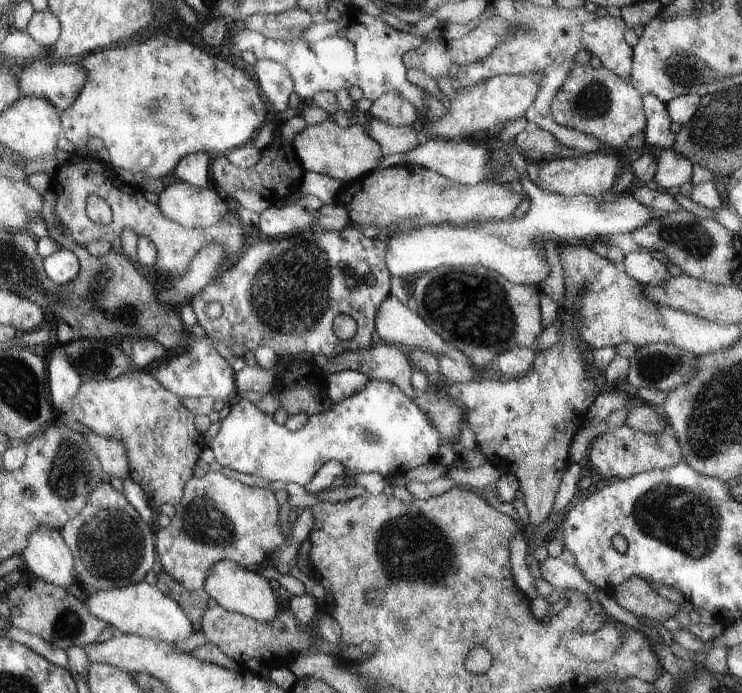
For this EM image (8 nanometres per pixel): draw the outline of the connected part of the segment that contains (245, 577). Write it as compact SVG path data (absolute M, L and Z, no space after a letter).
M221 560L215 566L211 566L211 570L205 578L203 590L223 610L243 614L247 618L253 618L255 622L273 622L273 618L279 616L279 604L275 602L275 590L269 588L269 582L265 578L261 578L259 574L245 570L243 566L239 566L235 562Z

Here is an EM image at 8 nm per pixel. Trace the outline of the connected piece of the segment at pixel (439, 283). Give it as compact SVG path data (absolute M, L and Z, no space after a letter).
M441 266L421 274L413 282L411 306L441 340L445 340L451 348L457 348L467 356L469 366L471 364L485 366L487 362L491 362L493 356L499 356L505 350L511 350L517 346L531 348L537 342L537 336L543 330L539 294L541 294L539 286L513 284L501 274L487 270L483 266Z

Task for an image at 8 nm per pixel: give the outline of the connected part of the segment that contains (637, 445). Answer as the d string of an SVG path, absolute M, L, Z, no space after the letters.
M627 424L603 432L601 436L593 438L587 448L591 472L609 480L625 480L649 470L665 470L669 466L679 464L683 456L677 438L669 430L663 430L661 434L645 434L629 428Z

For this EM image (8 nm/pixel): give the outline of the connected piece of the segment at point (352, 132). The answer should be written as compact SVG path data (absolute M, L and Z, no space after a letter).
M323 122L317 126L305 126L295 138L293 138L295 154L299 158L299 164L305 172L317 172L331 176L339 180L343 186L359 182L363 176L379 170L381 166L381 148L379 144L367 134L365 126L347 126L339 128L335 122Z

